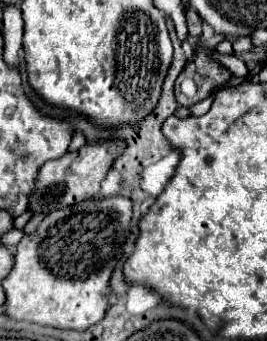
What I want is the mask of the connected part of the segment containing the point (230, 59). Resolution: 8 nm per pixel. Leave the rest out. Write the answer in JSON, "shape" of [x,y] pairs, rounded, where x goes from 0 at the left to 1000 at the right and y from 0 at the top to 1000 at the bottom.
{"shape":[[[801,147],[794,155],[794,170],[813,182],[824,182],[831,194],[861,205],[869,217],[884,226],[914,226],[929,217],[933,205],[921,188],[891,173],[880,161],[831,161]]]}

